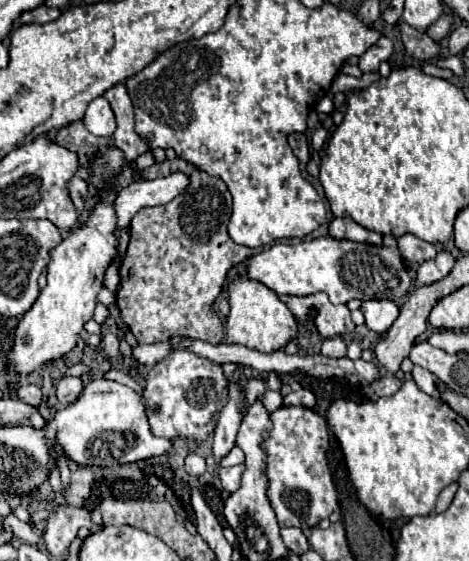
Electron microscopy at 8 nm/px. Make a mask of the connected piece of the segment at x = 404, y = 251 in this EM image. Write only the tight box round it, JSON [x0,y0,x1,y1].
[397,235,437,263]

